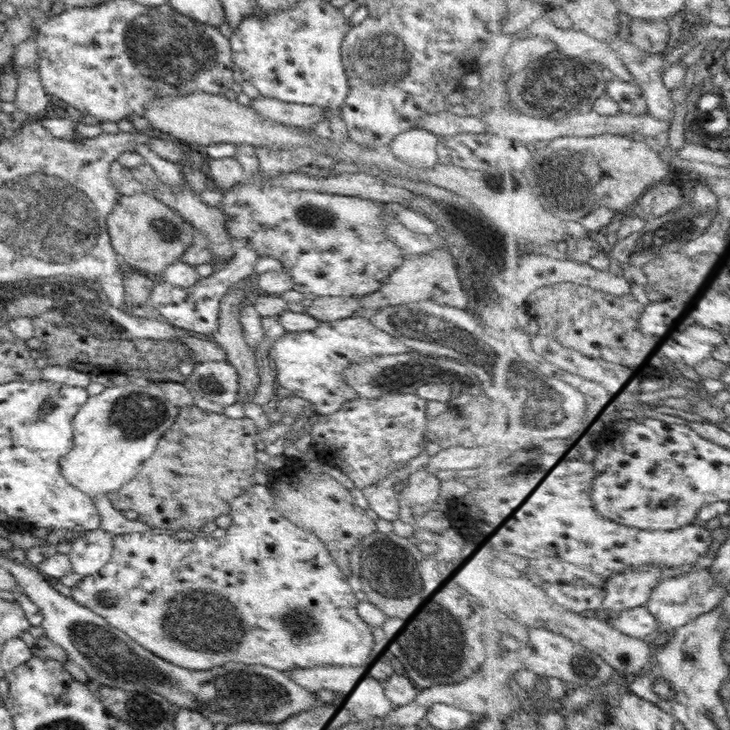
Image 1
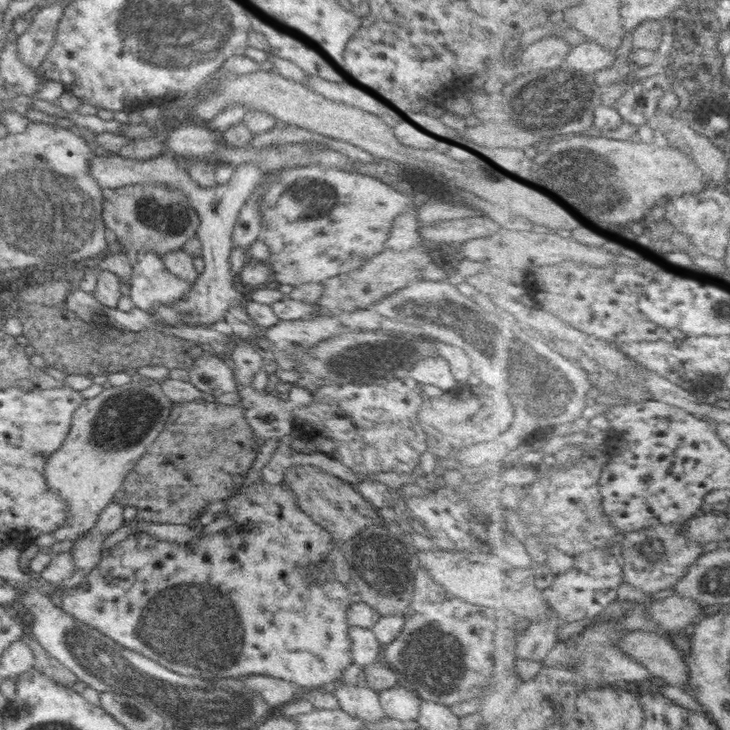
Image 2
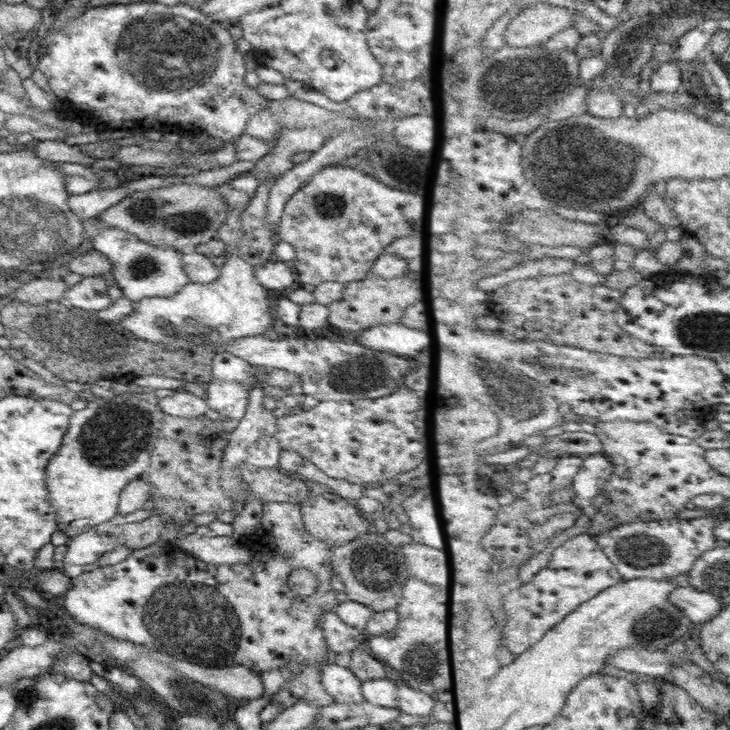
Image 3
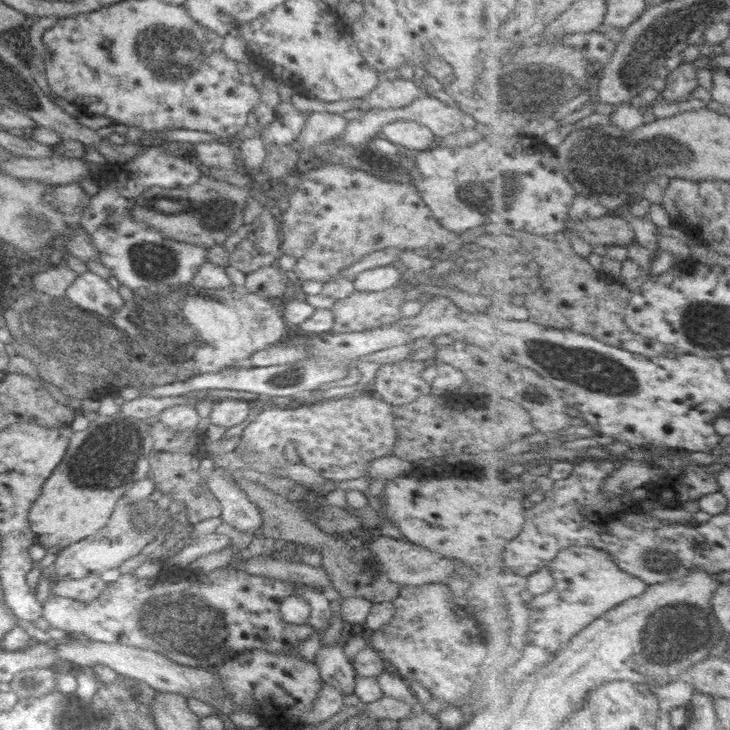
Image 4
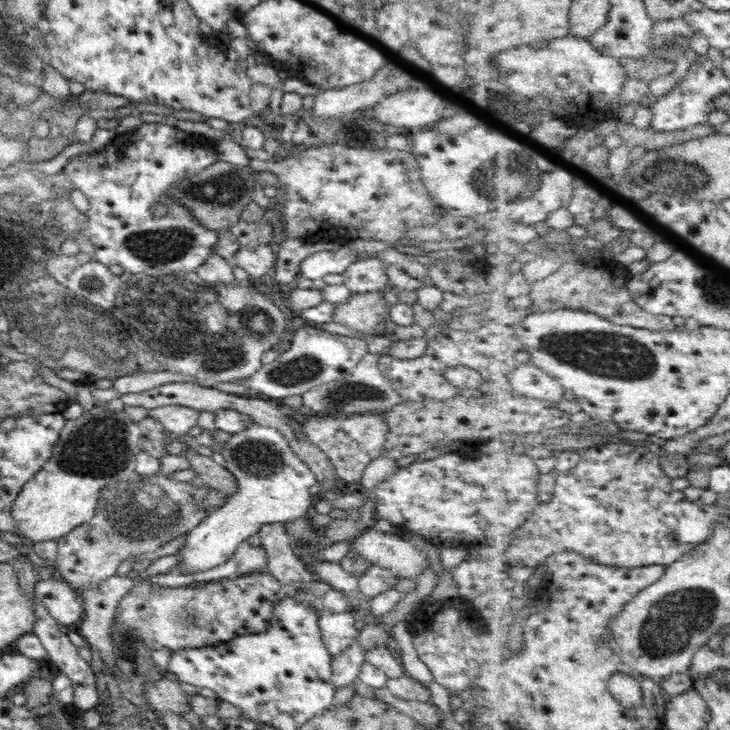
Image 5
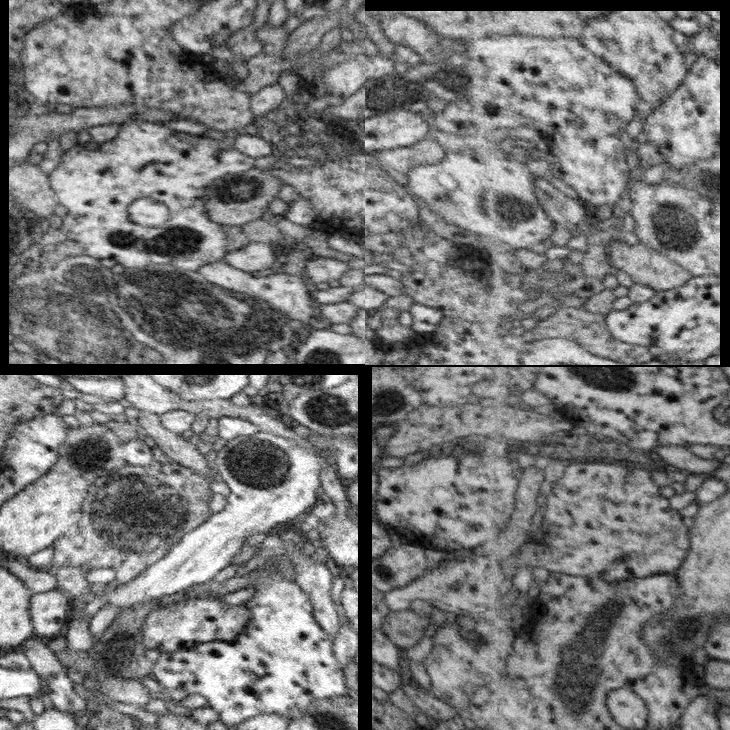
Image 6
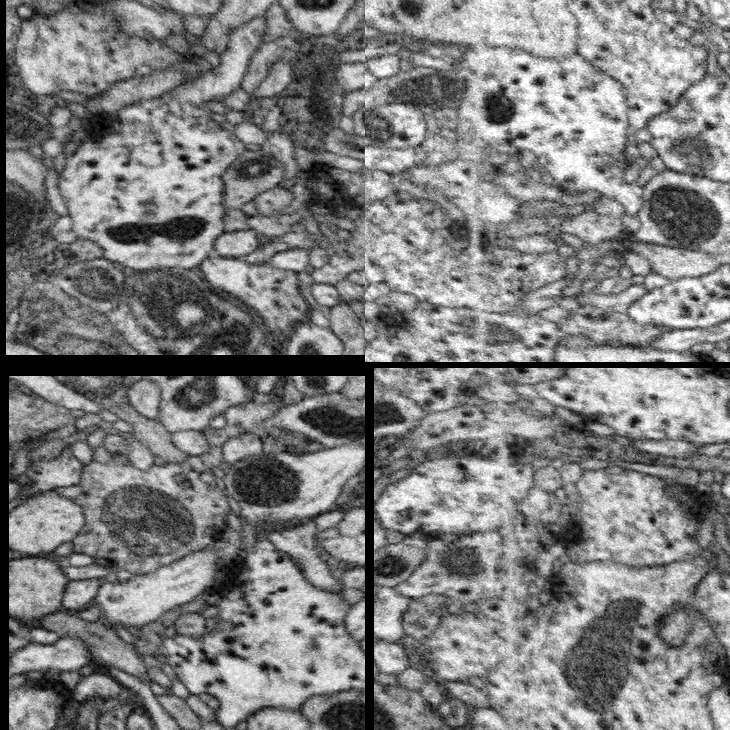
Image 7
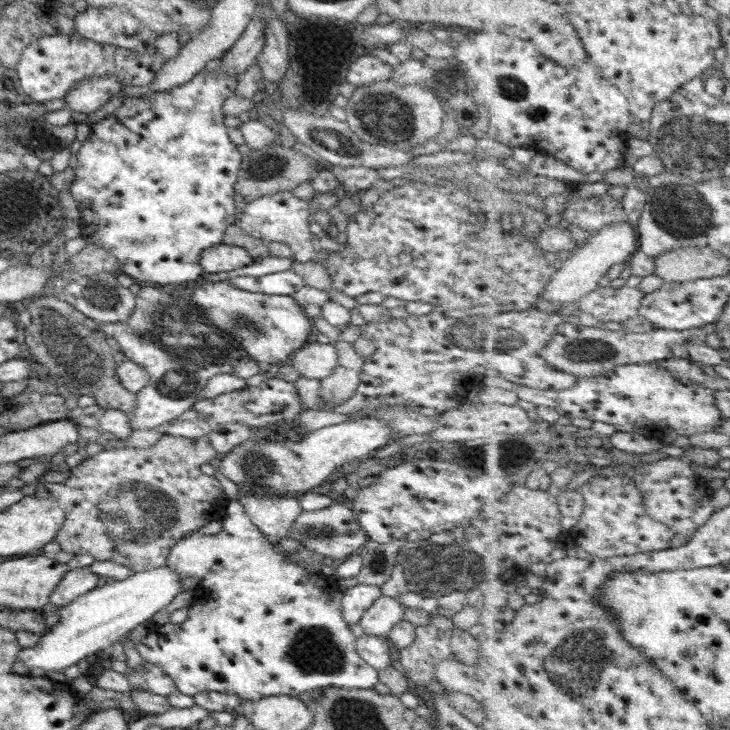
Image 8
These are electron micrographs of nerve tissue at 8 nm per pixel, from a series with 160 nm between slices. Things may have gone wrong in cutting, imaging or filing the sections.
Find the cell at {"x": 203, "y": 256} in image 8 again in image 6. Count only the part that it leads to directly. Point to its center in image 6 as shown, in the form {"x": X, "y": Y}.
{"x": 258, "y": 256}

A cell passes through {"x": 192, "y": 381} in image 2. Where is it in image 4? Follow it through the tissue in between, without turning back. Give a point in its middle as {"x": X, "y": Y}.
{"x": 229, "y": 412}

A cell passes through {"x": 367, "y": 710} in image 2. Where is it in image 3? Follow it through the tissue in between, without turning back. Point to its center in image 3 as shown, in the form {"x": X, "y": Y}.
{"x": 340, "y": 685}

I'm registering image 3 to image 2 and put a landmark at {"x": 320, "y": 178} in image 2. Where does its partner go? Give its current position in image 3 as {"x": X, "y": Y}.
{"x": 328, "y": 186}

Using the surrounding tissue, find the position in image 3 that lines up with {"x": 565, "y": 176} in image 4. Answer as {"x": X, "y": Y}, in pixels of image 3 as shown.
{"x": 544, "y": 177}

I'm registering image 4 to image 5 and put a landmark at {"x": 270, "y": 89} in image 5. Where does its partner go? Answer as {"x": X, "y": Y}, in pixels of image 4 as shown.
{"x": 270, "y": 95}

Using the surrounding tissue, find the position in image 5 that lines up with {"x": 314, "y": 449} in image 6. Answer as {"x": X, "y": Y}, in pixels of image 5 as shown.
{"x": 315, "y": 443}

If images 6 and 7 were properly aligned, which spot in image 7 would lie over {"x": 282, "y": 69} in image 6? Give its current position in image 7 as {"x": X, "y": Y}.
{"x": 277, "y": 65}

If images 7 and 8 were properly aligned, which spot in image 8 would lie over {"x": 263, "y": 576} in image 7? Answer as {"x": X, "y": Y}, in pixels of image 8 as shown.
{"x": 257, "y": 567}

